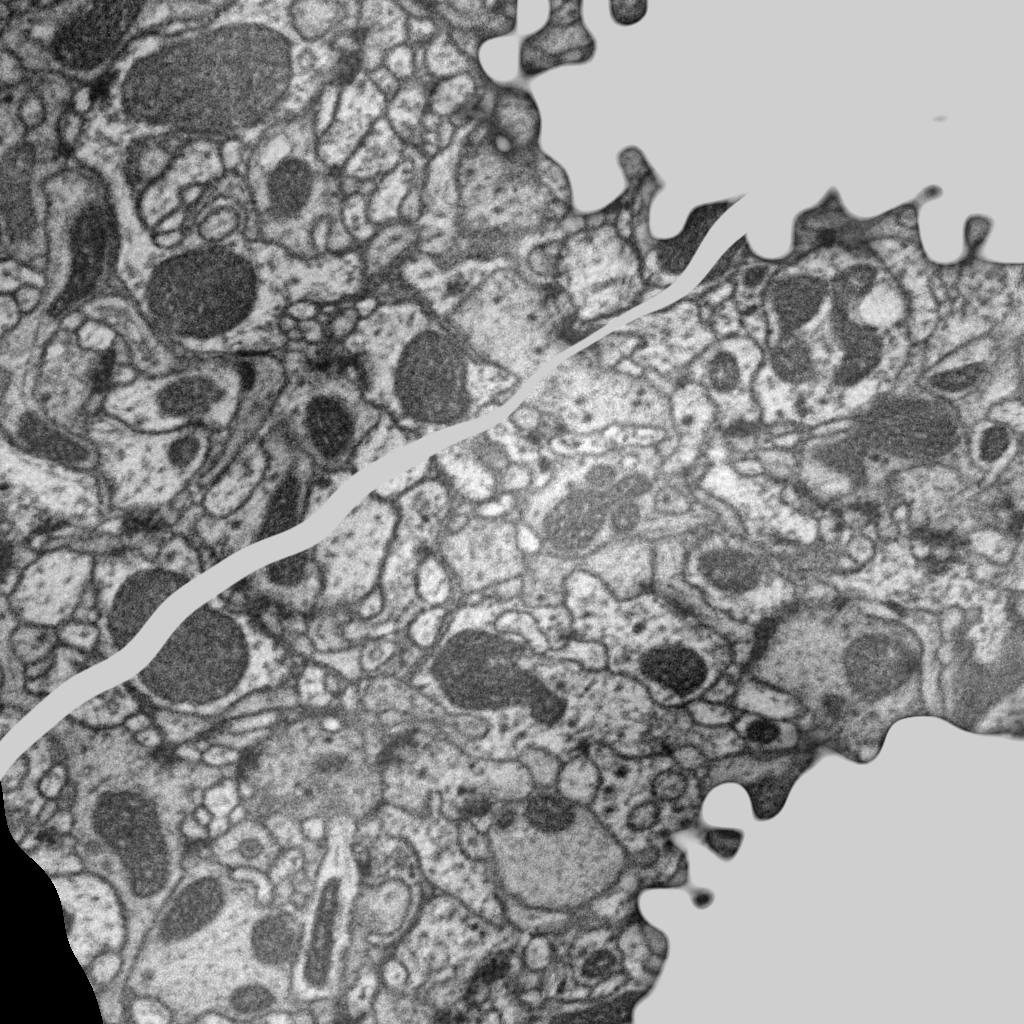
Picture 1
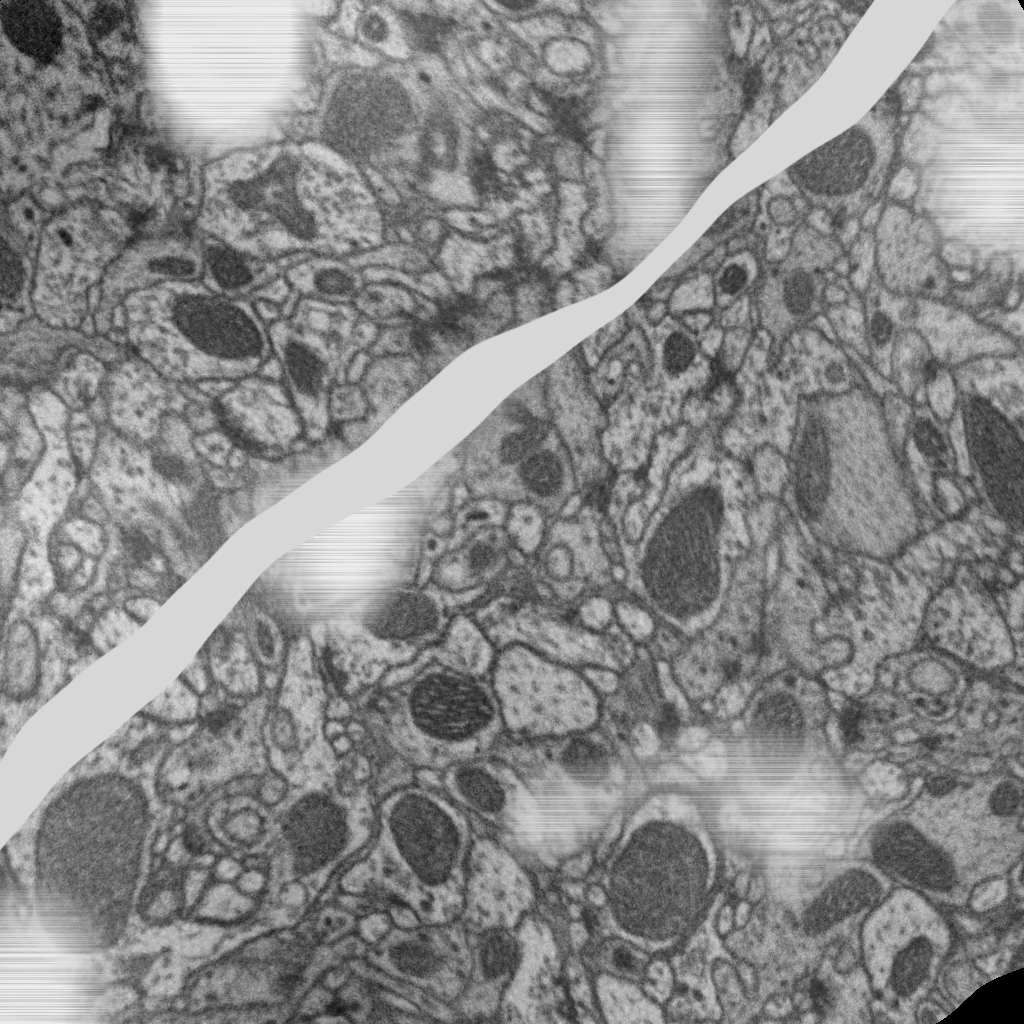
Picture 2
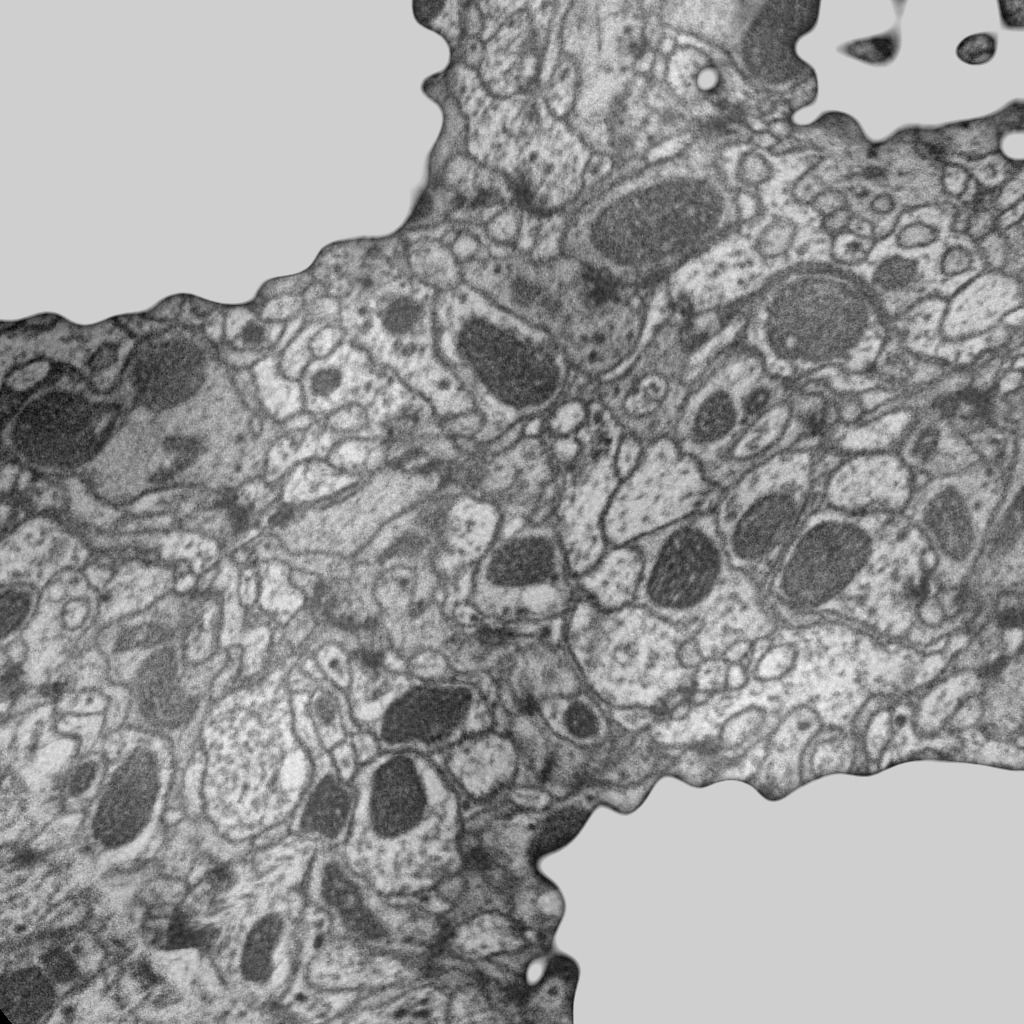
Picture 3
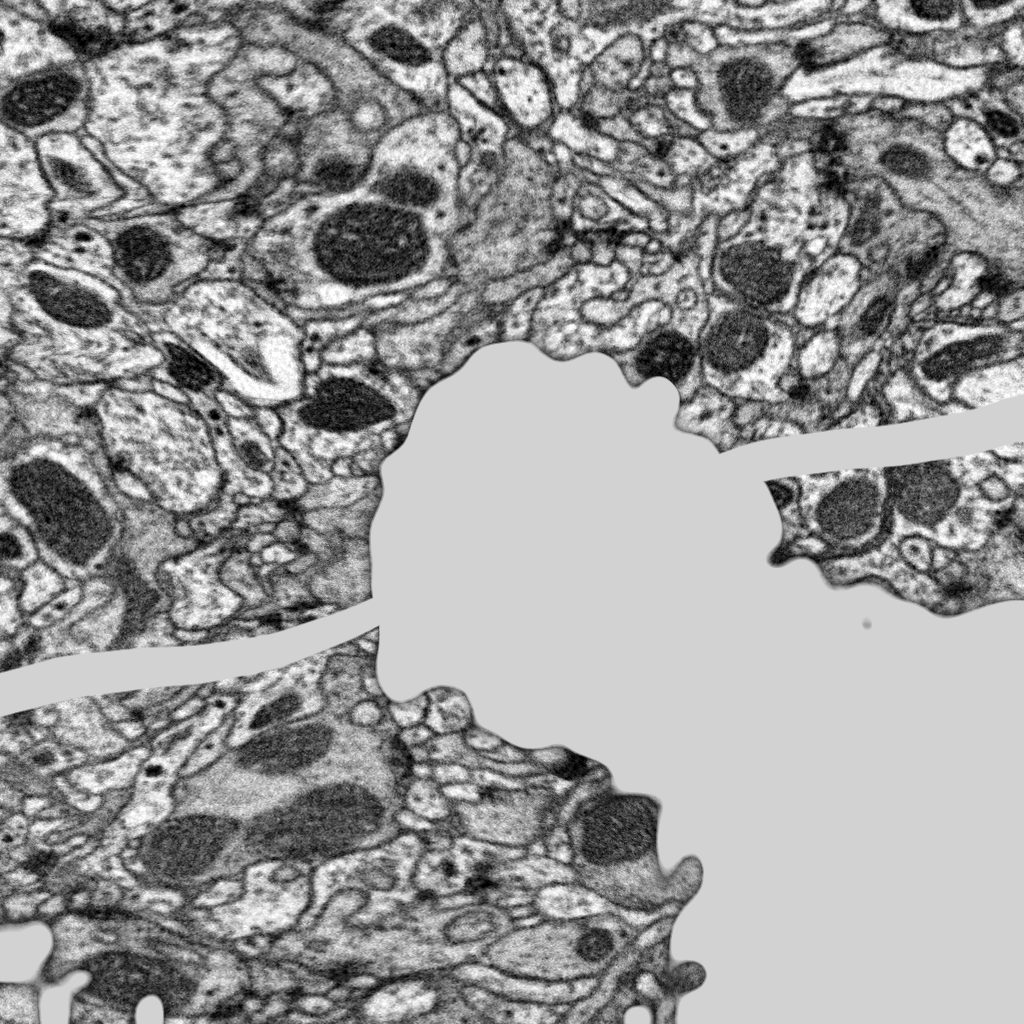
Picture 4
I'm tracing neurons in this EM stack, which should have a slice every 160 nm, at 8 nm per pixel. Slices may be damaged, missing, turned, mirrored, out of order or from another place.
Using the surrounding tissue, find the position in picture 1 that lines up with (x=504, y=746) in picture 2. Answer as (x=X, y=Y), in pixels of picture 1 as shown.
(x=290, y=478)

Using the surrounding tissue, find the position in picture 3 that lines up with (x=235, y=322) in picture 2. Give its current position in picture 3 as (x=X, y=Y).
(x=384, y=789)

